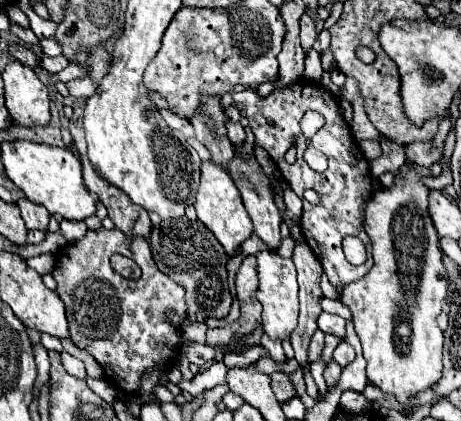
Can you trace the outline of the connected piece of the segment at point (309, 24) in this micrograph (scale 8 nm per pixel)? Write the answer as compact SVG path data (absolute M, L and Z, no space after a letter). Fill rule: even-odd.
M304 13L304 17L300 19L300 39L302 39L302 47L308 49L314 45L316 41L316 29L314 29L314 21L310 19L308 13Z

